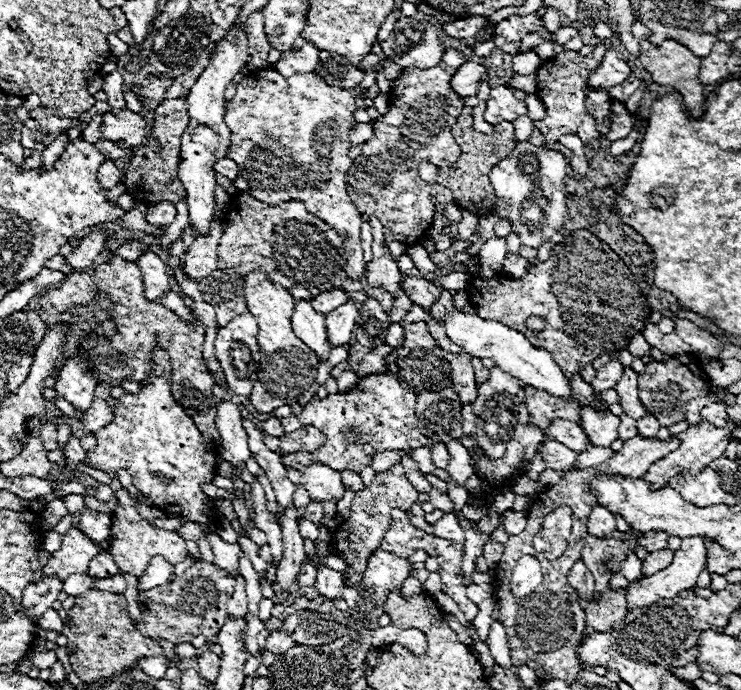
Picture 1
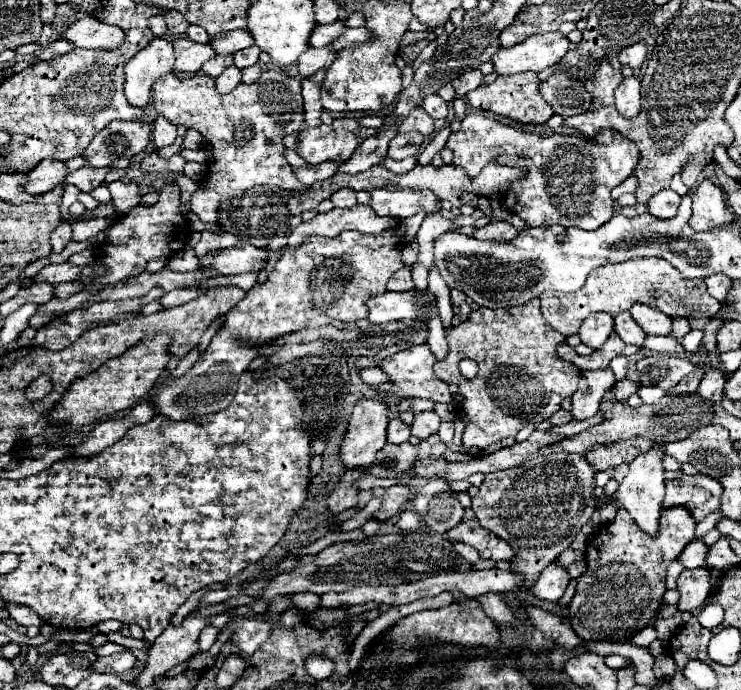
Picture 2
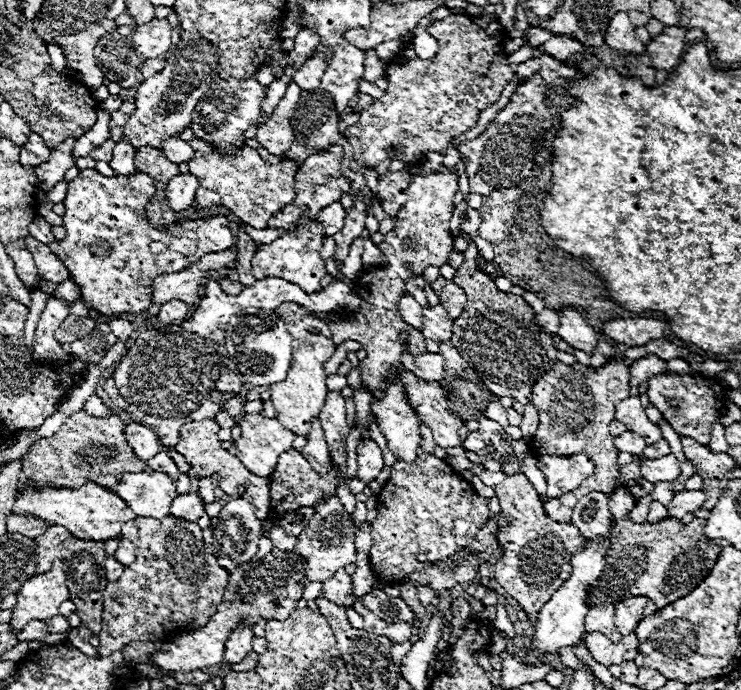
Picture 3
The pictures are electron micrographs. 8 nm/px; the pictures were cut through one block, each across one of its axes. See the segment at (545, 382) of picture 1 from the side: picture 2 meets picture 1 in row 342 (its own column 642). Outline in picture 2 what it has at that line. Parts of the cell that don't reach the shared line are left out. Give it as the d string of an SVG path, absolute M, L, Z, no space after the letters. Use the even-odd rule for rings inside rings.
M656 444L650 452L640 454L632 464L628 476L620 482L618 492L614 494L614 500L620 502L622 508L626 508L638 528L646 532L648 536L656 536L660 528L660 514L662 514L662 500L664 500L664 468L662 468L662 456L664 456L664 444Z

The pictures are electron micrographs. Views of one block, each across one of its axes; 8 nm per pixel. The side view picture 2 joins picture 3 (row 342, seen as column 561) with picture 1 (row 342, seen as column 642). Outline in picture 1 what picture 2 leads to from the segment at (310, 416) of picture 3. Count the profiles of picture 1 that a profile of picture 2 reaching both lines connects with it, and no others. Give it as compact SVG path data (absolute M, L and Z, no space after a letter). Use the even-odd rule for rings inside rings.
M250 272L244 276L244 298L248 312L258 320L258 346L260 346L260 370L262 378L254 386L250 402L258 414L270 414L278 406L292 406L298 398L314 384L318 374L318 356L310 350L290 326L290 318L294 312L294 298L282 286L276 286L264 272Z

